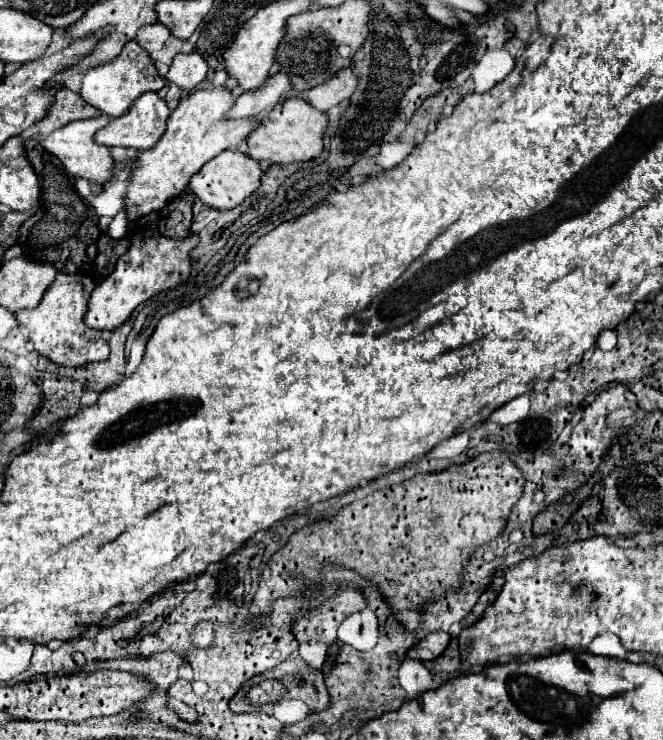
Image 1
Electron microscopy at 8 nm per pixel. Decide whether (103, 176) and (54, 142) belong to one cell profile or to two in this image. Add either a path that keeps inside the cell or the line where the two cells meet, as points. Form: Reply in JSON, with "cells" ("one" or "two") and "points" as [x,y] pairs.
{"cells":"one","points":[[85,153]]}

